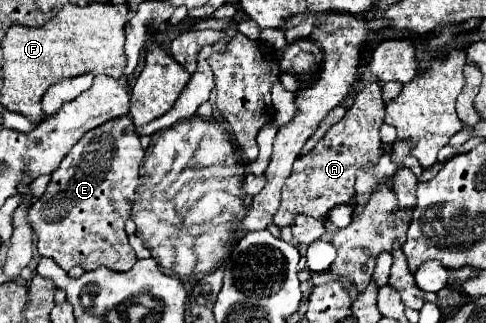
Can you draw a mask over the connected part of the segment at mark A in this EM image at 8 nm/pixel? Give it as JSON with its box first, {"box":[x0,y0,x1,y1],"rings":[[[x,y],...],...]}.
{"box":[273,83,385,227],"rings":[[[377,83],[365,85],[365,89],[355,95],[353,107],[347,111],[345,119],[335,123],[325,137],[315,145],[315,149],[303,157],[299,157],[293,165],[291,177],[283,185],[281,207],[273,217],[277,227],[291,225],[291,217],[307,215],[323,219],[335,205],[349,203],[355,195],[353,185],[359,169],[367,169],[375,165],[379,157],[385,153],[379,129],[383,125],[385,105],[381,99],[381,89]]]}

